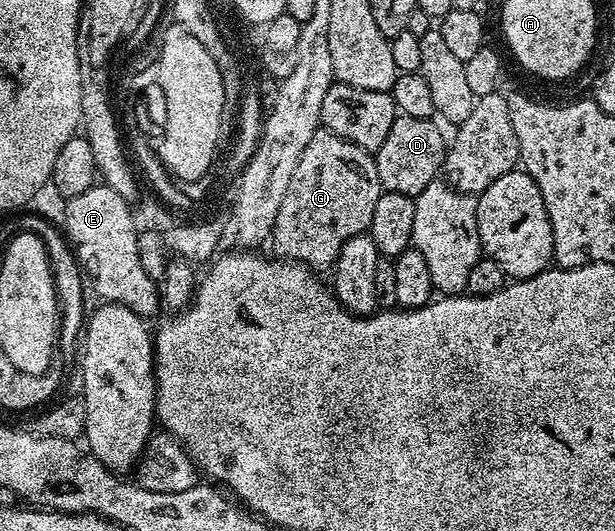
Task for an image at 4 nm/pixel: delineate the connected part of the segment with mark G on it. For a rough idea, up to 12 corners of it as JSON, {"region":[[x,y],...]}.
{"region":[[319,129],[280,201],[273,254],[333,268],[369,232],[375,156]]}

